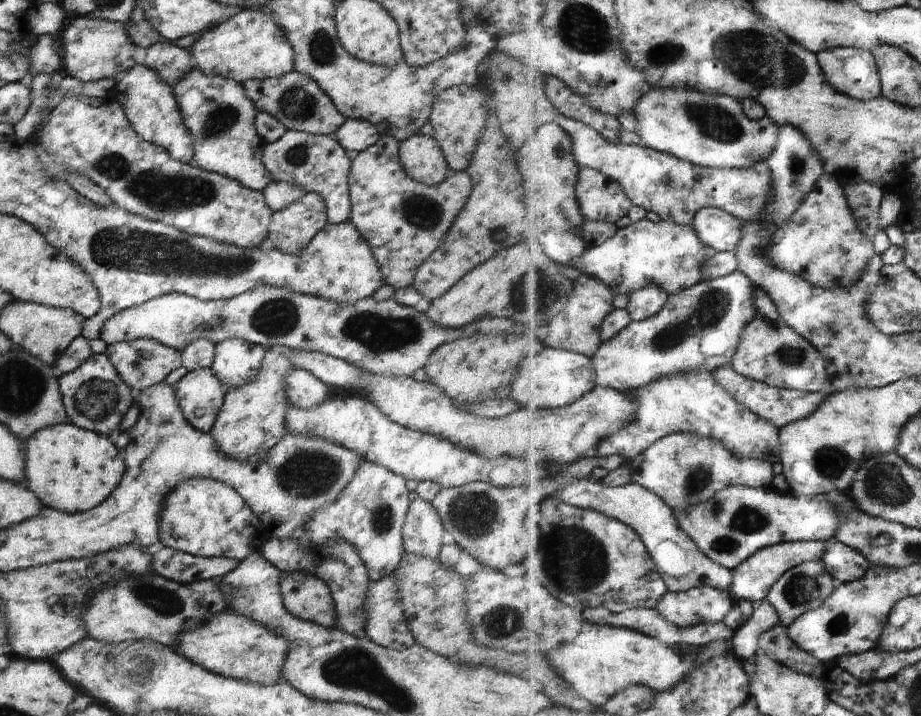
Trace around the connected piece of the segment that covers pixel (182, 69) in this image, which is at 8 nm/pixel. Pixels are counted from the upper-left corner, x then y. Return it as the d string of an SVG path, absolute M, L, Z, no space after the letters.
M163 39L147 48L144 66L156 70L160 78L174 88L178 80L194 68L194 60L189 49L184 50L176 46L174 41Z

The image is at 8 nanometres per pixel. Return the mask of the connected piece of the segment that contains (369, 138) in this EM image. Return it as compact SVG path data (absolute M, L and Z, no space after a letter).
M346 119L346 122L336 130L334 137L346 150L362 152L378 142L380 135L378 127L372 122Z

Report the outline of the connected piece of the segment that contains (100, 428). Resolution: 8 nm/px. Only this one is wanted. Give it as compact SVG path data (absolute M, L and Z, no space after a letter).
M93 353L80 368L61 374L58 386L72 425L106 437L118 430L133 403L132 389L120 378L105 353Z

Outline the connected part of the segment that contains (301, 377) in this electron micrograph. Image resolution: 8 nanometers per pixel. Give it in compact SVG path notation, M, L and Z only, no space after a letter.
M297 367L284 380L289 402L296 408L320 406L328 397L328 386L307 370Z

